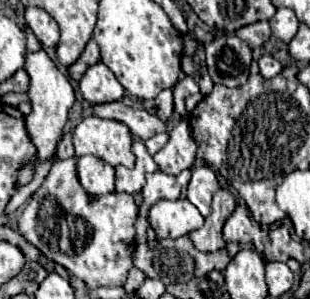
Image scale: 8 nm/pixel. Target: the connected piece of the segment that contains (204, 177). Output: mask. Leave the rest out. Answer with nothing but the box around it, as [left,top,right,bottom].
[187,167,219,217]

